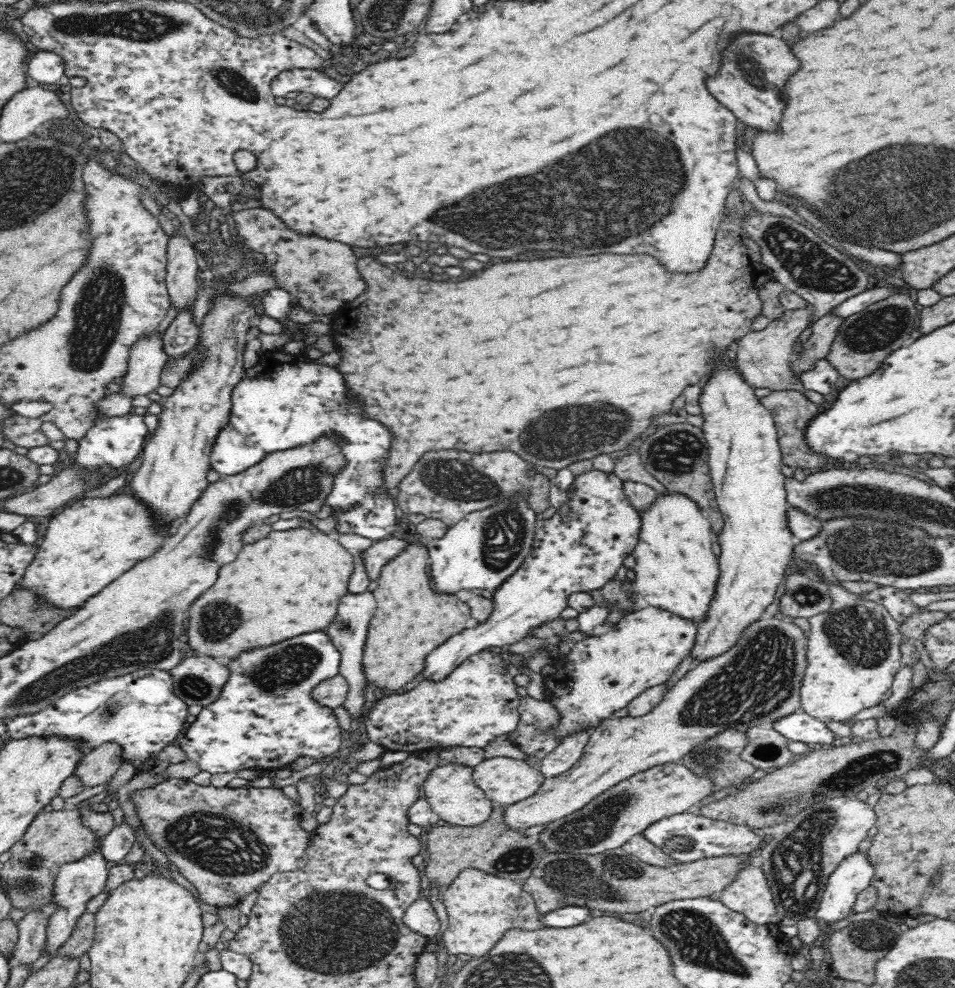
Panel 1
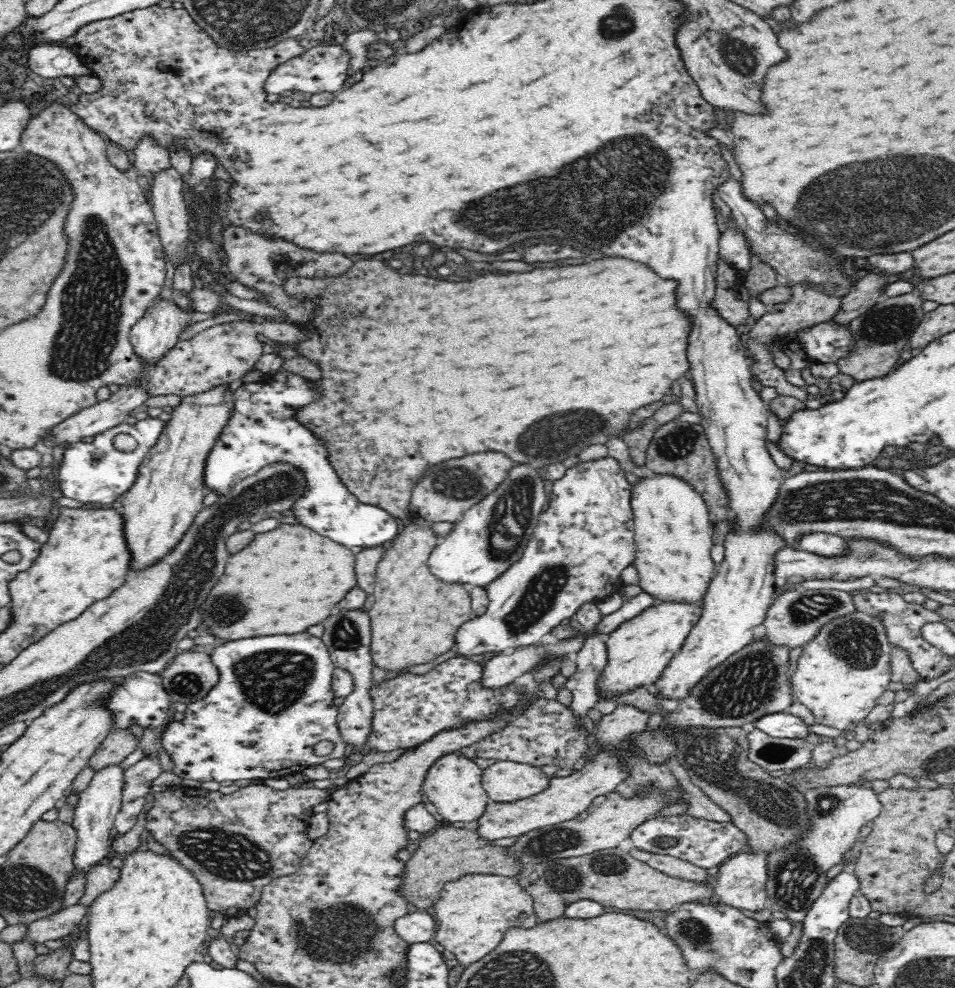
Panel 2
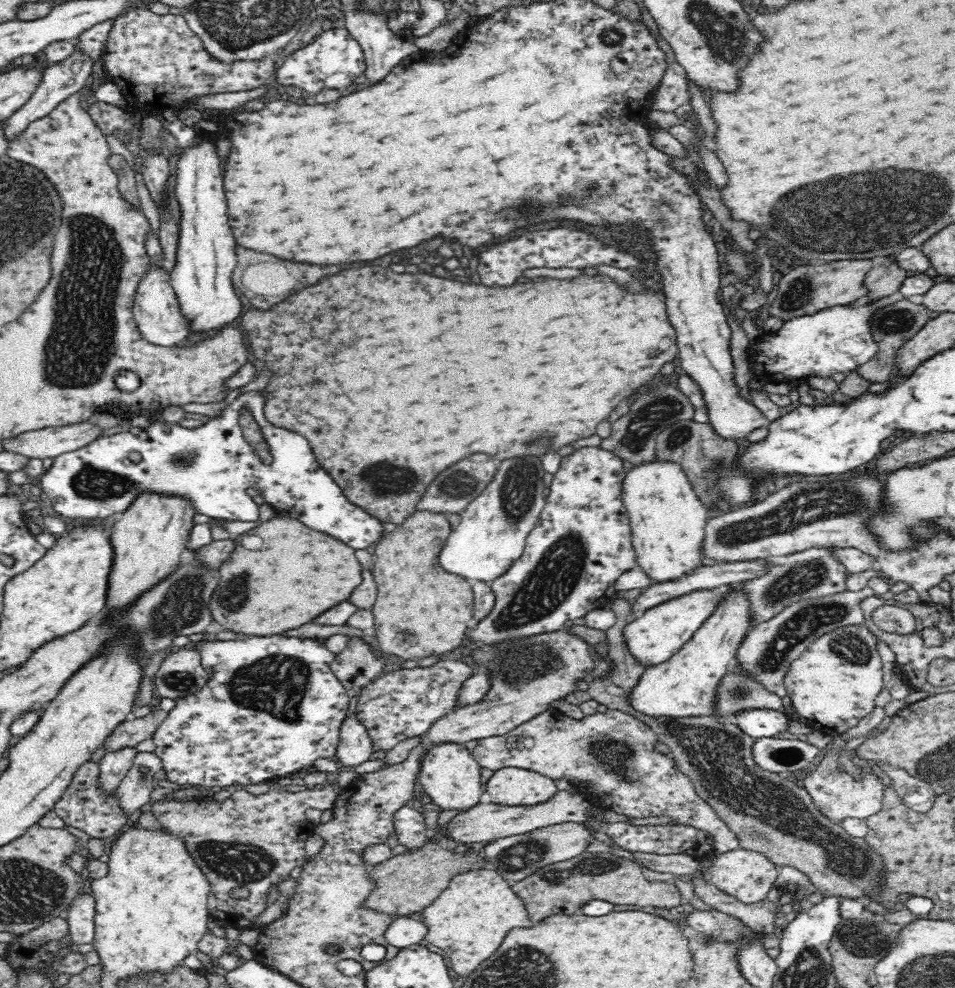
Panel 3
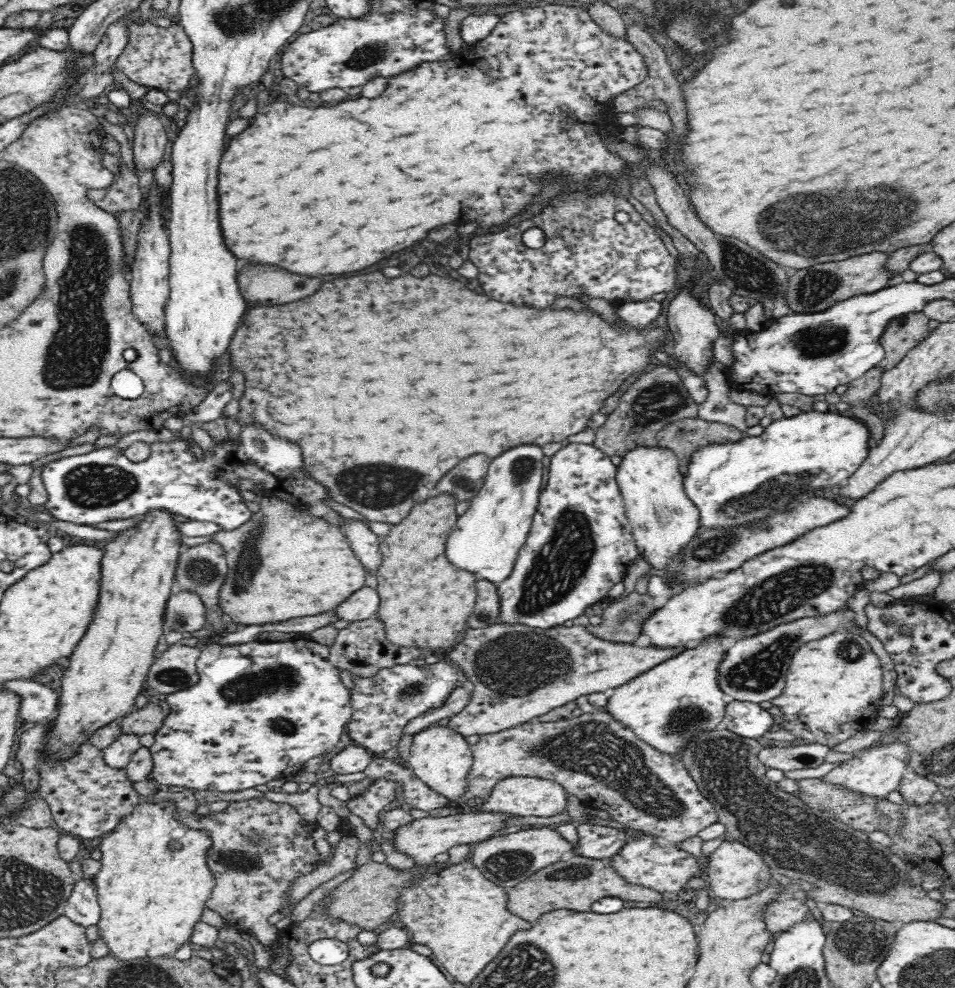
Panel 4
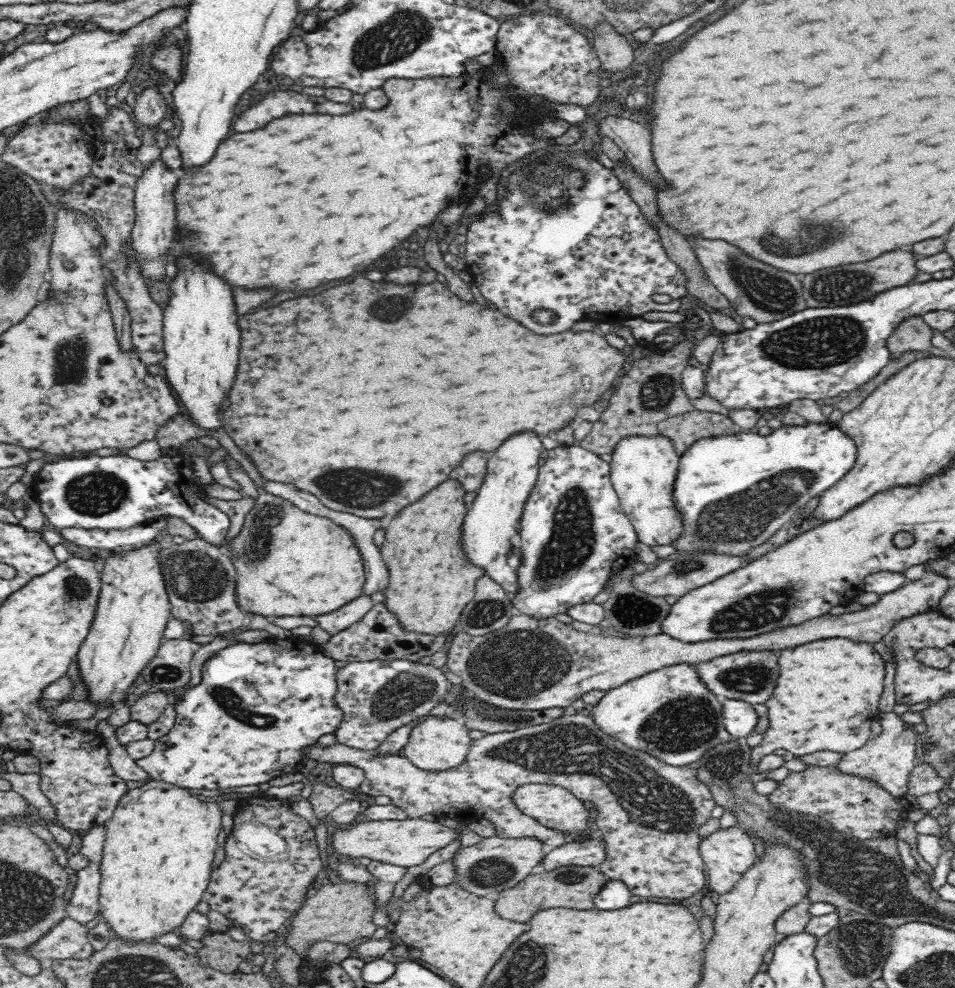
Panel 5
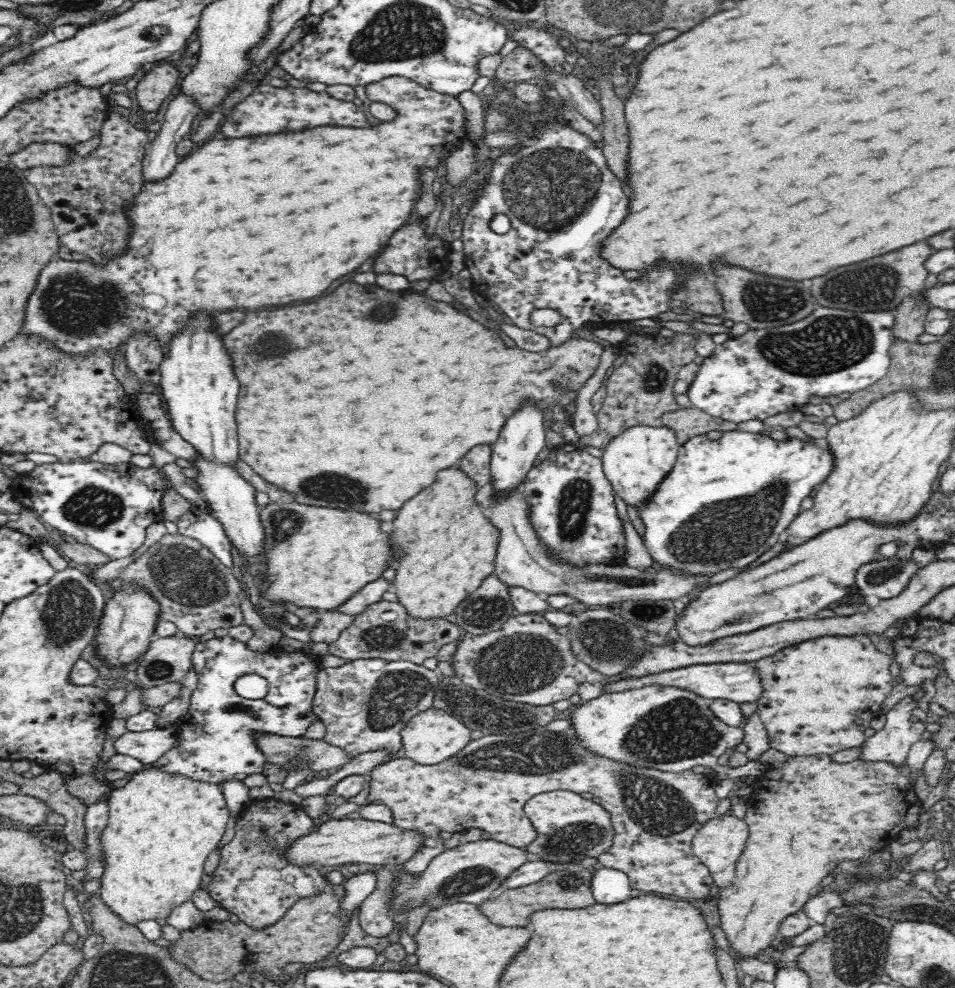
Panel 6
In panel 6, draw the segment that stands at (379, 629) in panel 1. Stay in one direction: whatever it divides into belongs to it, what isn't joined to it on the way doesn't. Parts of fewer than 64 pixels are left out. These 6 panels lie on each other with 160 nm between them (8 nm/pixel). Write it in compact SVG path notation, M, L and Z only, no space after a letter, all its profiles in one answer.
M446 468L438 472L438 480L410 498L398 512L394 520L394 530L390 538L404 550L404 558L398 562L398 572L393 580L396 595L401 606L414 619L446 619L454 613L471 592L482 581L495 572L494 560L500 540L500 531L487 516L487 512L476 500L479 487L460 468Z

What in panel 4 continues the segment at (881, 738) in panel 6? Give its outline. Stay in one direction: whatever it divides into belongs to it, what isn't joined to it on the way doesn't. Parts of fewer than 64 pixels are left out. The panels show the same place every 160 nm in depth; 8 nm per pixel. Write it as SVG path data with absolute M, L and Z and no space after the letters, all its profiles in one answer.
M901 742L889 744L876 744L868 749L858 750L853 757L830 770L823 776L823 780L834 784L841 784L858 794L865 792L866 795L884 797L899 786L906 770L909 770L910 747Z

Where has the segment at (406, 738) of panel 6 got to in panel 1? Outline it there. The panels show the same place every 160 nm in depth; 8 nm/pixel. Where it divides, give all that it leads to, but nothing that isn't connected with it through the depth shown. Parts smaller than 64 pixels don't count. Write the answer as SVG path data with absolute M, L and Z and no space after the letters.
M444 762L429 774L422 786L425 799L431 804L433 811L439 817L452 825L459 827L482 824L493 811L491 800L486 793L474 782L473 768L465 764Z

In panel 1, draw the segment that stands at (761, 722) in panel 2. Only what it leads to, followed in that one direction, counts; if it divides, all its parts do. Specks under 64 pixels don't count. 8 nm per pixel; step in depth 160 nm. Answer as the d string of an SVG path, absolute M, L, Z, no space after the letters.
M792 713L784 718L774 720L770 726L788 741L808 744L822 744L825 747L838 743L838 739L822 722L809 714Z

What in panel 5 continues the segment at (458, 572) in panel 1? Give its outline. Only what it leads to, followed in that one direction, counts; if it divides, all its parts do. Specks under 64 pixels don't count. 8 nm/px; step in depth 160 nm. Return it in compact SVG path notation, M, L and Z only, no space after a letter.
M520 432L504 440L498 450L490 454L486 476L477 490L476 498L467 508L464 519L461 545L468 558L485 570L509 596L516 596L521 584L516 570L508 565L508 556L512 552L512 543L518 539L522 508L529 498L530 490L536 482L542 454L541 437L535 432Z

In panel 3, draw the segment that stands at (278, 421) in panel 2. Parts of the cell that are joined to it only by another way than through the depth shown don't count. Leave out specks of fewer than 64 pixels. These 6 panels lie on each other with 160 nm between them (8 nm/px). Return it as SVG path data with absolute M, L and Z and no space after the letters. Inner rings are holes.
M248 392L238 395L232 404L226 407L221 417L210 418L197 428L186 428L176 423L158 423L156 419L148 428L140 431L122 431L112 436L98 437L78 450L65 452L53 459L50 468L41 477L40 488L50 499L56 514L71 519L82 518L98 522L108 516L117 518L125 513L141 494L158 493L164 497L188 499L196 513L205 514L211 519L257 522L259 521L257 504L252 501L249 494L245 494L249 488L254 488L278 515L296 518L306 526L326 532L356 550L366 549L372 542L380 540L384 532L382 523L362 508L350 503L330 474L318 467L310 444L300 434L278 428L268 422L263 408L264 395L260 395L260 392ZM243 409L250 412L266 438L266 444L270 446L273 460L267 466L244 439L238 419ZM133 450L142 455L142 460L137 464L128 458L128 454Z

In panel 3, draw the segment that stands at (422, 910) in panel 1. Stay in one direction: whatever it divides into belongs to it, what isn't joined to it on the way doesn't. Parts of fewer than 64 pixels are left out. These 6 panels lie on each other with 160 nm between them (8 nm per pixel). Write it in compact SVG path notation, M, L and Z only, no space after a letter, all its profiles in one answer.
M406 916L398 917L390 923L390 926L384 932L384 938L388 944L404 948L410 944L423 943L426 927L422 921L416 917Z

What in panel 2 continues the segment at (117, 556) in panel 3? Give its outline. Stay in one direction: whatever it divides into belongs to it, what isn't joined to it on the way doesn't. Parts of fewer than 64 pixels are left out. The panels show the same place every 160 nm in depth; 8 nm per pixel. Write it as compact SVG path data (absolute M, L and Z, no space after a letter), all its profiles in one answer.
M227 386L214 388L204 394L184 397L179 406L173 408L173 416L166 423L157 443L142 461L133 487L122 496L122 533L130 551L130 571L144 570L169 555L192 526L196 515L203 509L204 470L207 456L220 436L226 420L232 412L233 394Z

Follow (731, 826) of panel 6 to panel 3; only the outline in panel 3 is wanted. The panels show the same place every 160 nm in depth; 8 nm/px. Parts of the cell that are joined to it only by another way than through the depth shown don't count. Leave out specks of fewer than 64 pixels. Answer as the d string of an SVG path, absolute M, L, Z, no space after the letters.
M740 847L716 854L708 872L708 882L727 895L735 896L743 903L752 904L767 898L769 890L778 880L779 871L778 866L770 862L768 857L759 852Z

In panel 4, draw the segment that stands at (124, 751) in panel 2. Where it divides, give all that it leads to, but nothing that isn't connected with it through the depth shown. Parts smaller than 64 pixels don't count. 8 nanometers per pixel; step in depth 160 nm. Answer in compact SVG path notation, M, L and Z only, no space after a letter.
M158 702L146 703L142 708L126 714L120 719L123 734L142 737L147 733L156 733L163 725L165 716Z

